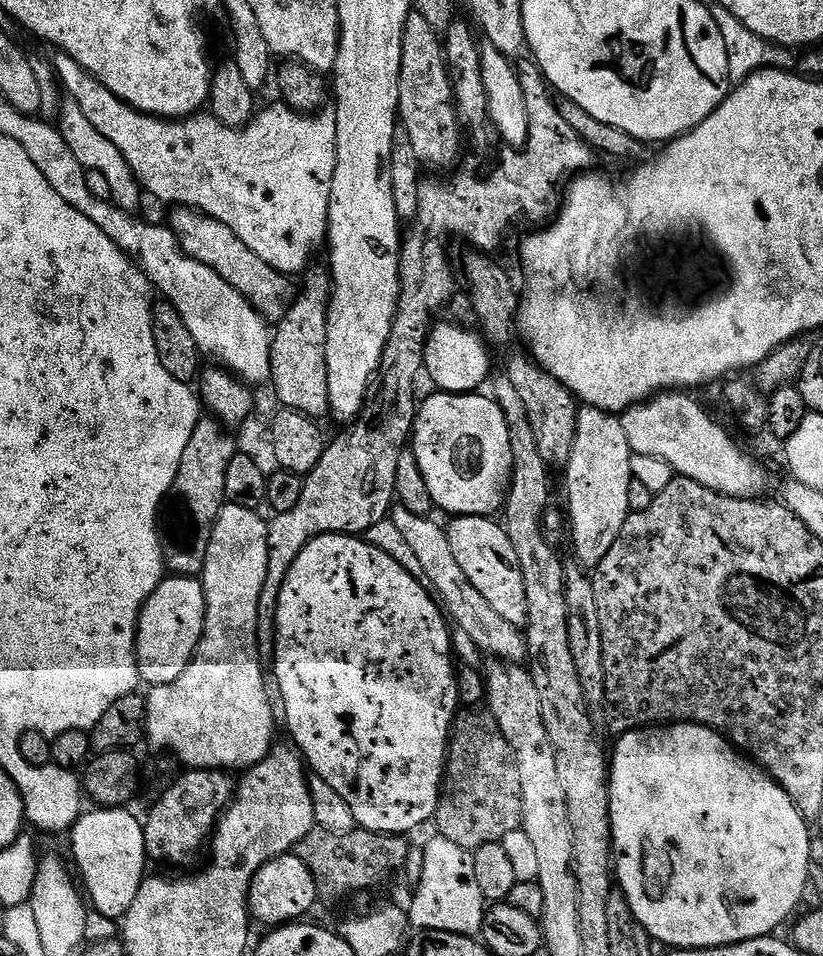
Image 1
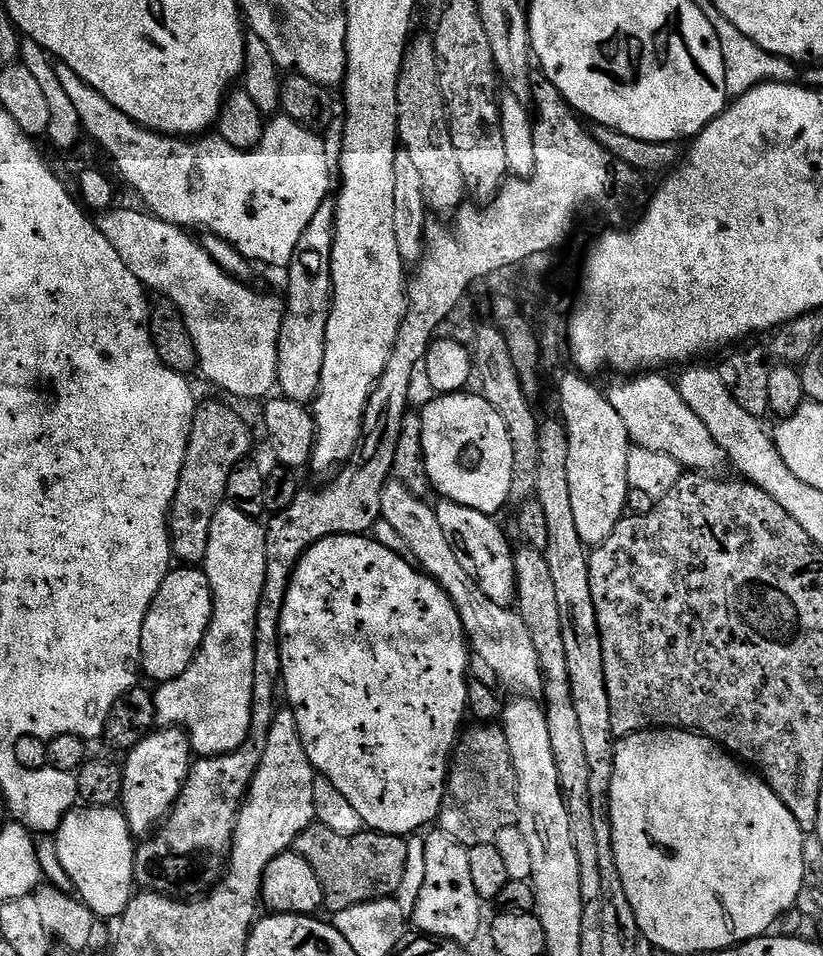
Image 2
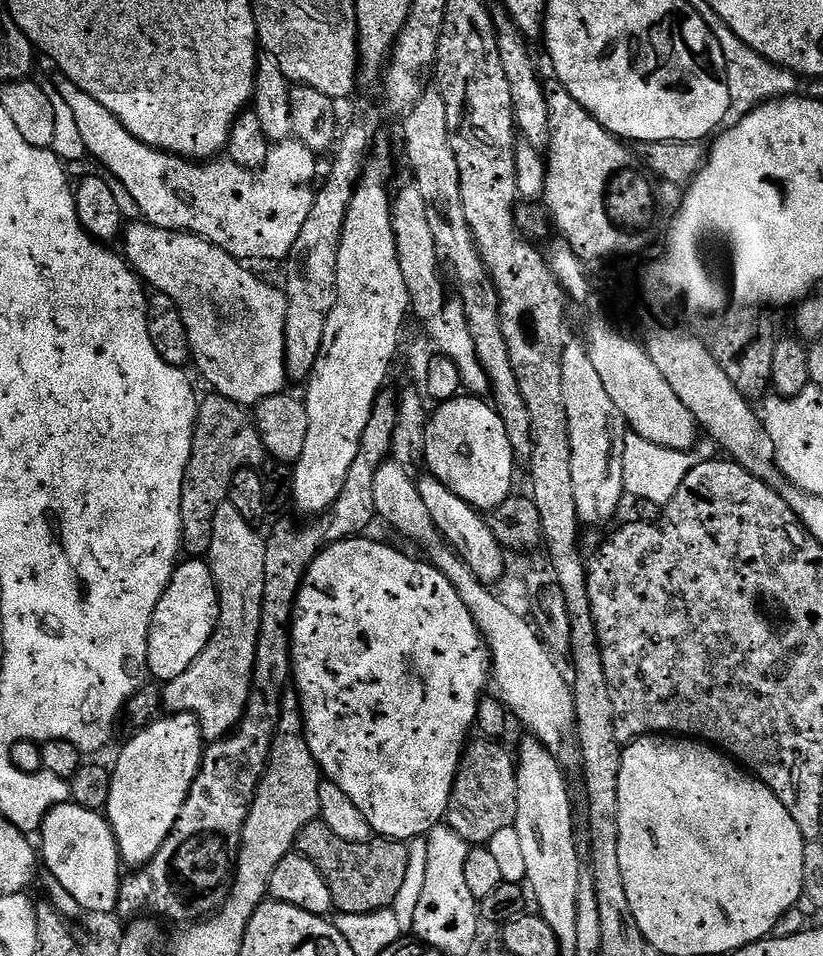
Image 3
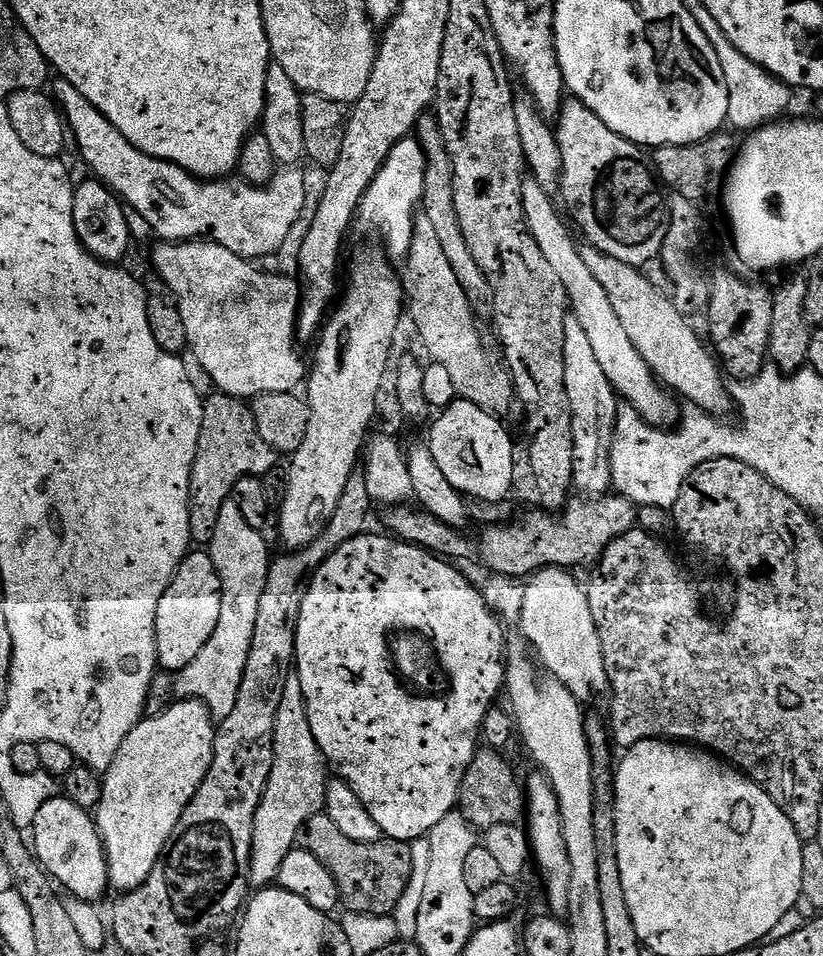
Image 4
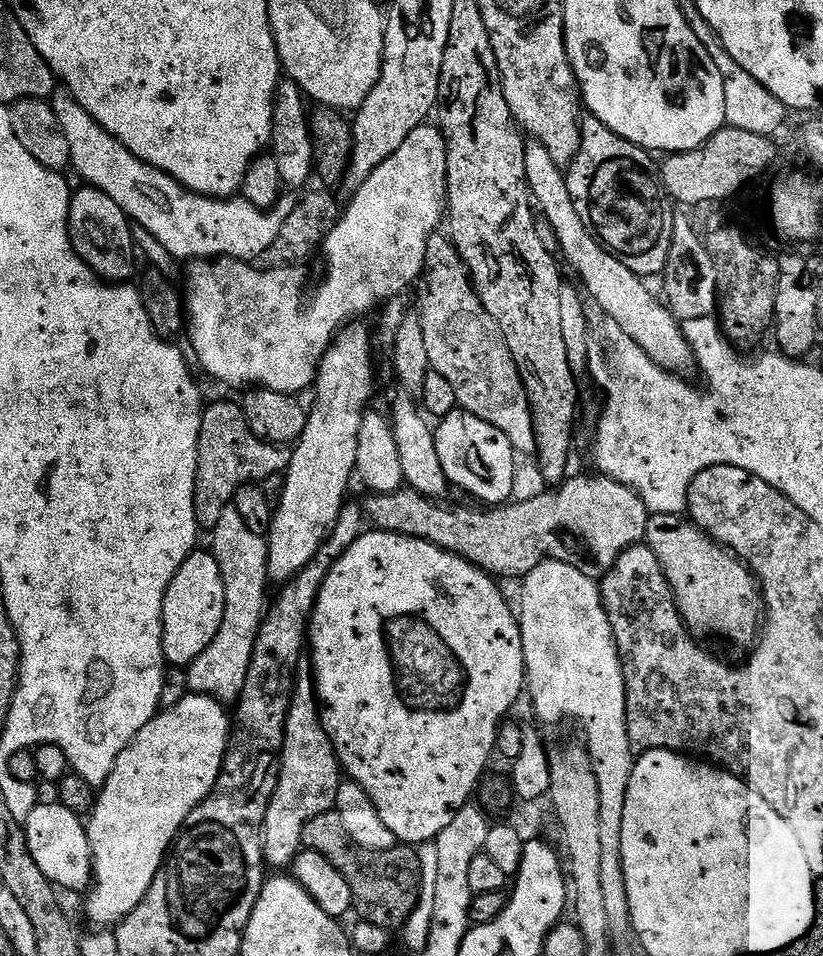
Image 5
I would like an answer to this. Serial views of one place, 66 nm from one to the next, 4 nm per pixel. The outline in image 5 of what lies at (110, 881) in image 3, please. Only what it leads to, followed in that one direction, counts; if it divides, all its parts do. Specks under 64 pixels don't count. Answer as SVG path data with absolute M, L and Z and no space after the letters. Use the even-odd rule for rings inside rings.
M37 803L26 816L24 833L30 846L30 854L34 862L38 862L38 870L46 874L46 878L57 889L69 888L72 892L83 893L92 882L92 851L88 841L88 830L85 821L74 810L62 803Z

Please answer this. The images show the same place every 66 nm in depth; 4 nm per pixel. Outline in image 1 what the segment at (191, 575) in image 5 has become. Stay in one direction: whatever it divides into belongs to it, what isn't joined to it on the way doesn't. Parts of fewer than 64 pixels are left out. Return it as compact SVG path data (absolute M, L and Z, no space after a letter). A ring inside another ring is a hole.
M169 575L140 607L136 623L136 665L145 685L169 684L190 666L204 633L206 594L203 583L194 576Z

